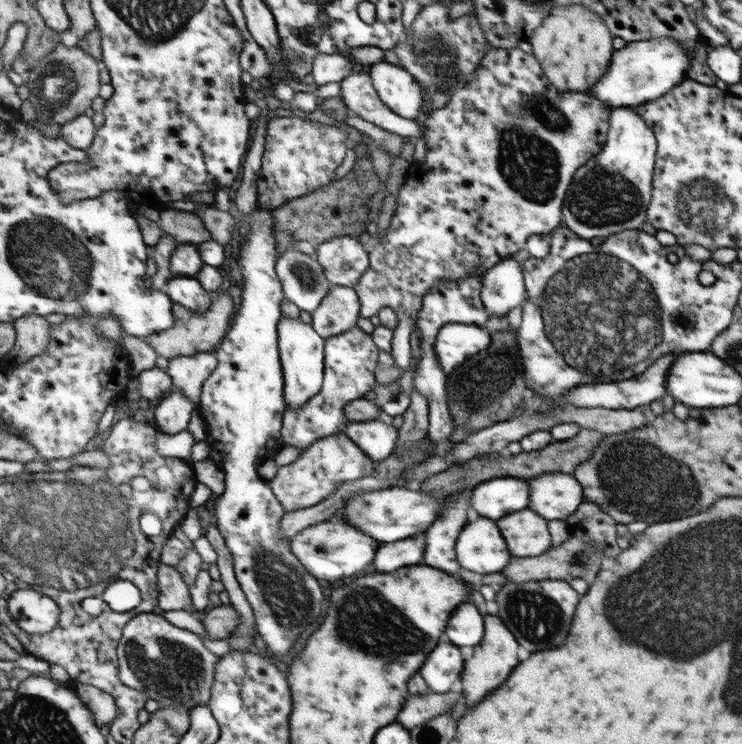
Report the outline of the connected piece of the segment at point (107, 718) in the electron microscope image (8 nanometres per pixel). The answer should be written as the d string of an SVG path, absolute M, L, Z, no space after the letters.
M81 683L77 685L76 690L80 694L80 698L92 708L92 712L96 716L96 722L100 726L112 724L118 718L121 710L113 694L96 686Z

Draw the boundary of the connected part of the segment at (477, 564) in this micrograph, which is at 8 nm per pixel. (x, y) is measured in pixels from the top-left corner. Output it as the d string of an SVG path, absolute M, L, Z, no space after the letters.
M473 516L471 520L474 522L463 526L456 542L458 562L462 568L482 575L501 572L510 562L510 552L498 526L488 518Z

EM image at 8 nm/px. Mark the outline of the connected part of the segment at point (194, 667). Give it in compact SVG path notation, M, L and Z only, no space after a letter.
M153 612L135 616L126 626L123 634L124 638L119 646L119 657L122 668L121 679L126 685L146 693L152 700L159 703L160 708L184 705L190 710L200 702L210 700L216 676L216 663L219 658L203 644L196 634L176 628L168 622L166 616Z

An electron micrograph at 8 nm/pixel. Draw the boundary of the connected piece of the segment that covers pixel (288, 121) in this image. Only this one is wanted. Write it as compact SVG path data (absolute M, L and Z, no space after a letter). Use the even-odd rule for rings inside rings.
M276 117L267 124L262 164L258 171L258 206L273 211L290 204L292 199L318 190L324 186L324 166L328 180L334 176L334 170L346 158L346 134L338 130L333 122L323 121L320 126L306 122L302 118ZM326 127L326 132L324 132Z

